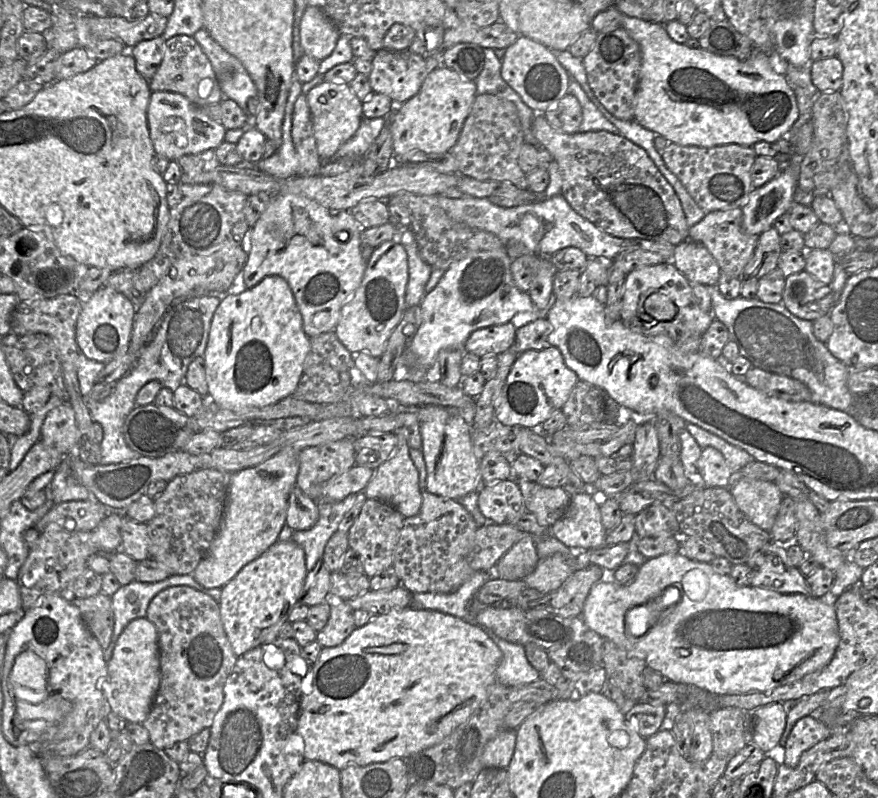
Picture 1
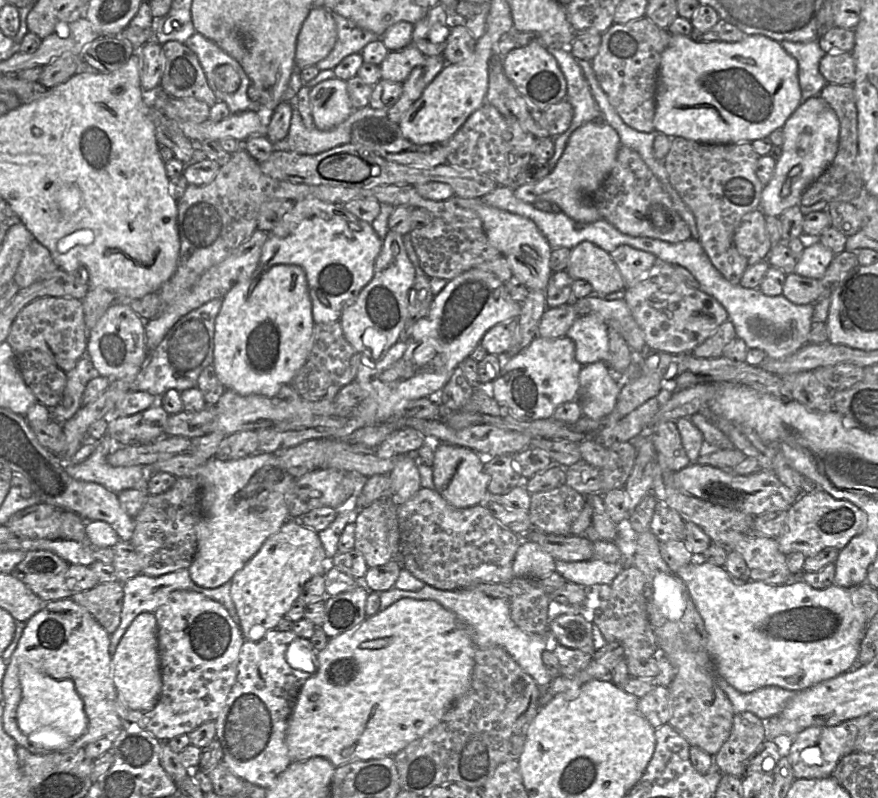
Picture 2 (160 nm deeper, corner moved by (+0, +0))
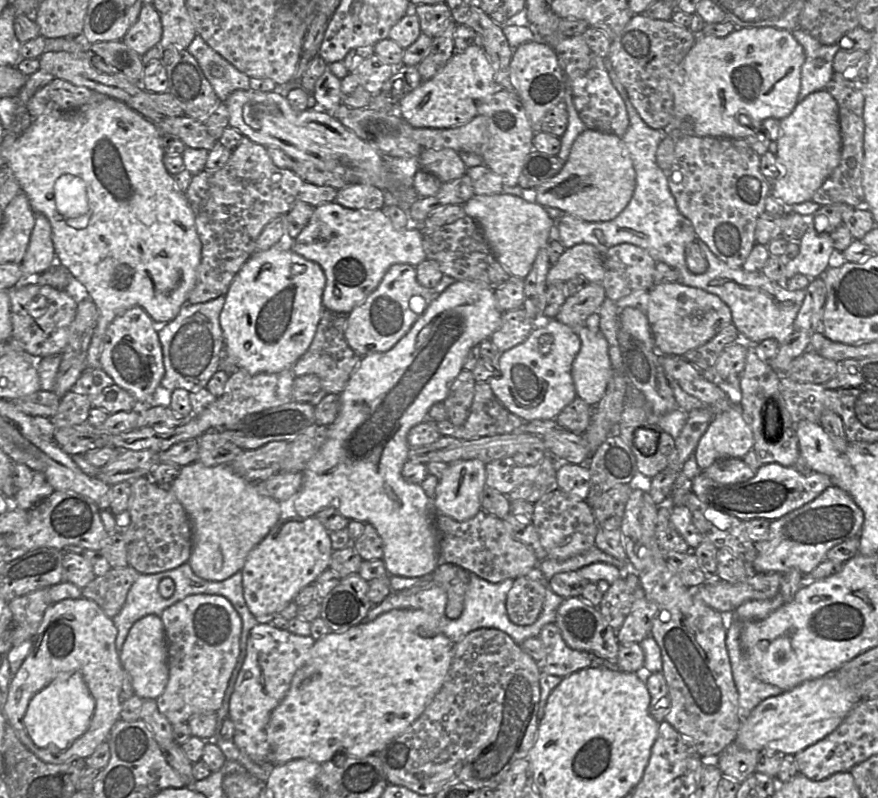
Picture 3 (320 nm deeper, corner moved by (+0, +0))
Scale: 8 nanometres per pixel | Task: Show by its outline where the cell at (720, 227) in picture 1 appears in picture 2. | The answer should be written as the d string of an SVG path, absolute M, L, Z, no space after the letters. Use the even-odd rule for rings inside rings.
M759 210L751 211L745 214L735 230L734 245L738 252L747 259L748 265L753 265L761 260L767 259L772 244L766 232L766 216Z

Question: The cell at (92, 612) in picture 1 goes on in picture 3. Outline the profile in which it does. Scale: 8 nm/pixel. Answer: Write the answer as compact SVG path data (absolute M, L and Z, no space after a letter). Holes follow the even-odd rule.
M133 567L112 568L82 589L82 597L96 602L111 619L122 610L128 592L140 573Z

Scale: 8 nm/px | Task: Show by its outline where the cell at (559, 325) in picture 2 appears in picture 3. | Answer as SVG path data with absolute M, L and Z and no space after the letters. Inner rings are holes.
M588 283L581 291L566 299L556 320L571 328L583 326L589 315L598 312L605 299L602 284Z

